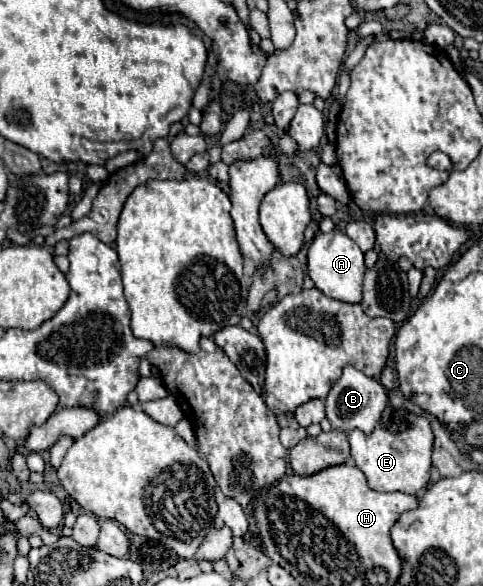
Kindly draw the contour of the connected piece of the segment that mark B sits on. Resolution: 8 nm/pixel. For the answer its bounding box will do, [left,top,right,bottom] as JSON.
[325,366,389,434]

